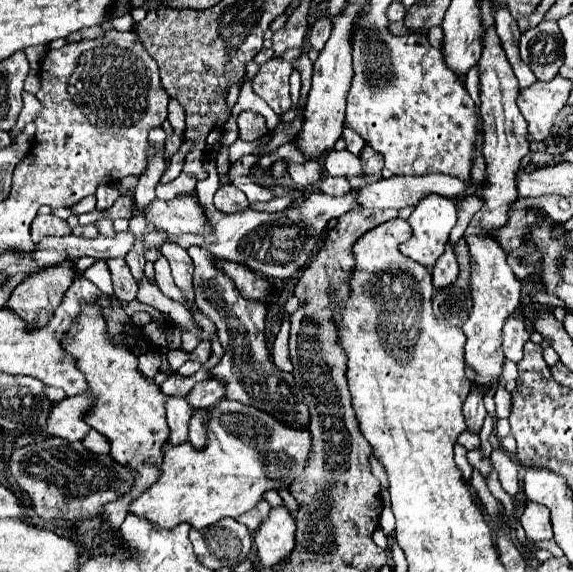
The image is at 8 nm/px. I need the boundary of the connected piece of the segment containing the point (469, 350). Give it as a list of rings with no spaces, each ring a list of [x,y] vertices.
[[[489,27],[485,37],[483,37],[483,55],[479,59],[479,95],[481,95],[481,117],[483,117],[483,135],[485,135],[485,143],[483,143],[483,155],[487,161],[487,183],[489,187],[483,189],[481,197],[485,199],[485,207],[481,211],[475,213],[469,229],[465,231],[465,239],[469,243],[469,253],[471,253],[471,295],[473,295],[473,309],[469,313],[469,321],[463,325],[463,333],[467,337],[465,343],[465,363],[469,363],[475,371],[477,371],[477,379],[473,383],[477,385],[485,385],[489,387],[493,383],[493,379],[501,377],[501,367],[503,367],[503,349],[501,349],[501,331],[503,331],[503,323],[505,319],[521,305],[521,285],[517,281],[517,277],[513,275],[509,263],[507,263],[507,255],[503,253],[501,245],[495,241],[495,231],[497,227],[505,225],[507,221],[507,209],[509,203],[517,199],[517,187],[515,187],[515,173],[521,165],[521,159],[529,153],[529,145],[531,139],[527,139],[527,121],[523,119],[519,107],[517,107],[517,95],[519,95],[519,85],[515,79],[515,73],[511,71],[511,65],[507,63],[507,59],[503,59],[503,47],[499,47],[499,35],[495,35],[495,27]]]

